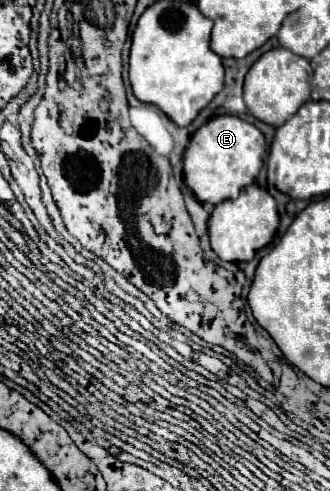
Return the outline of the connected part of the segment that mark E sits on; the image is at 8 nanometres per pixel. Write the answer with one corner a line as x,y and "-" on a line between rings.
218,115
202,125
190,139
184,153
184,183
202,203
218,205
226,199
236,199
240,189
256,181
264,153
266,141
258,127
234,115

